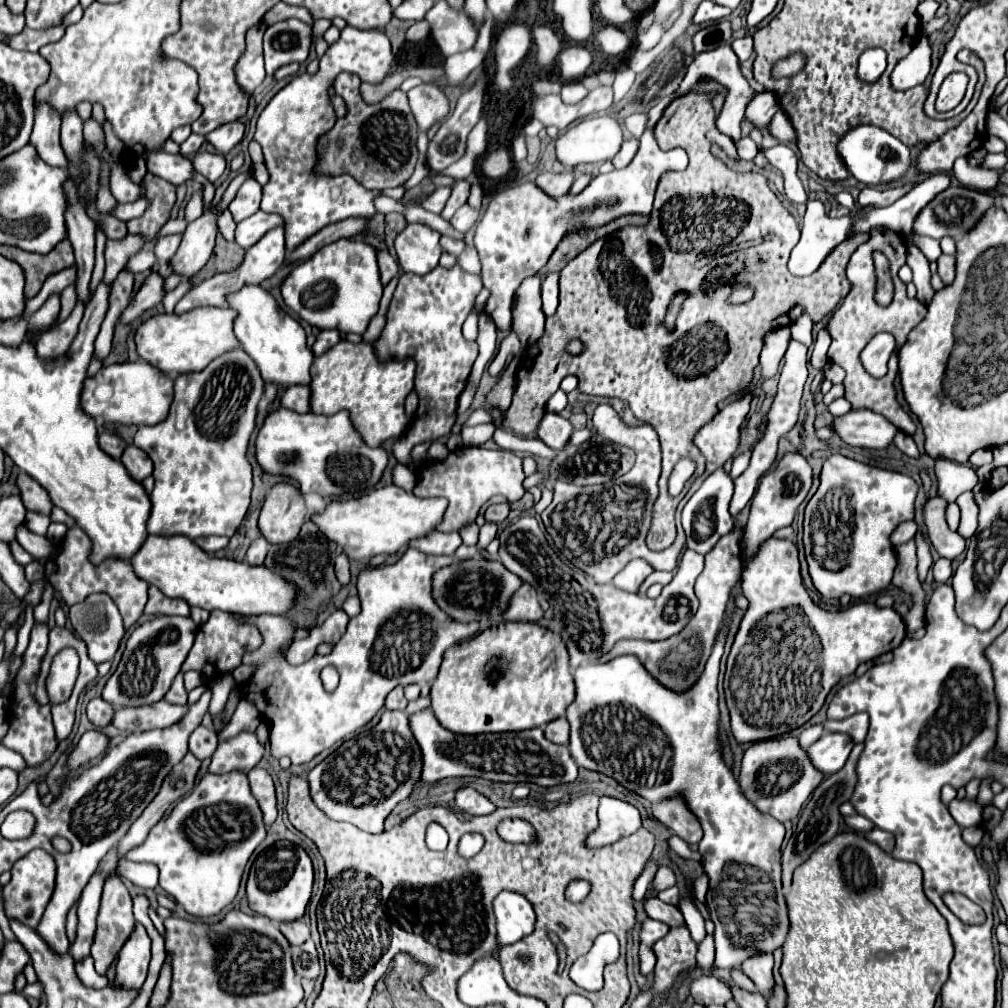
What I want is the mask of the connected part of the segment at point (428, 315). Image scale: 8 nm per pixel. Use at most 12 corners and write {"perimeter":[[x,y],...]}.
{"perimeter":[[401,274],[375,342],[415,358],[419,408],[393,454],[451,432],[479,354],[479,274]]}

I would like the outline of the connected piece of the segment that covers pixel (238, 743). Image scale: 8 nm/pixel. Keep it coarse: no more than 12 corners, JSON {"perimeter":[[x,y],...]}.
{"perimeter":[[257,736],[219,742],[211,774],[249,772],[263,756]]}

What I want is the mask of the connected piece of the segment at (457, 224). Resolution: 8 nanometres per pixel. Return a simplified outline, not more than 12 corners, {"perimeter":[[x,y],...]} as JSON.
{"perimeter":[[465,204],[451,218],[451,226],[465,234],[479,220],[481,208]]}

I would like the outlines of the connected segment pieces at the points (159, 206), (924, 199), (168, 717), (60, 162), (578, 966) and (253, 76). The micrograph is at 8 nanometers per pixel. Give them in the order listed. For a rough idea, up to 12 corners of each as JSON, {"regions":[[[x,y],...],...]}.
{"regions":[[[149,174],[141,184],[149,206],[129,220],[149,242],[171,216],[175,186]],[[947,172],[929,174],[891,206],[855,222],[851,234],[875,226],[909,234],[913,216],[951,184]],[[165,700],[123,706],[111,724],[123,732],[167,728],[181,720],[187,706]],[[37,106],[31,144],[43,162],[67,168],[59,144],[61,118]],[[601,934],[571,966],[571,980],[599,990],[603,968],[619,958],[619,940]],[[267,24],[247,30],[237,84],[253,96],[265,80],[261,38]]]}

